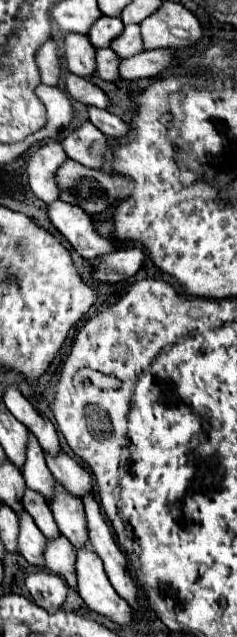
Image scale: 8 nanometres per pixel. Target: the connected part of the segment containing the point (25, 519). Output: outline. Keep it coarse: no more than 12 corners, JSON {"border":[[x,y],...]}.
{"border":[[20,515],[20,555],[34,567],[44,567],[46,537],[34,519]]}

